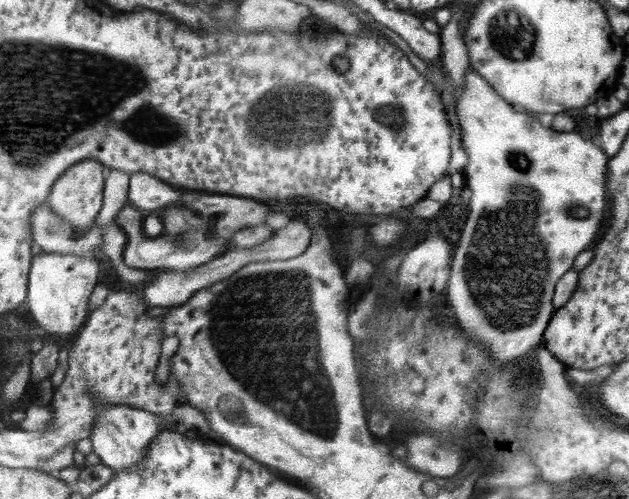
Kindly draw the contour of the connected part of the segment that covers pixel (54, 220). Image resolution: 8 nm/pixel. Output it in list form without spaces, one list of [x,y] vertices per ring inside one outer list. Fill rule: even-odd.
[[[44,202],[31,216],[31,233],[44,253],[94,256],[94,250],[101,248],[103,228],[94,222],[84,235],[75,235],[74,229]]]

